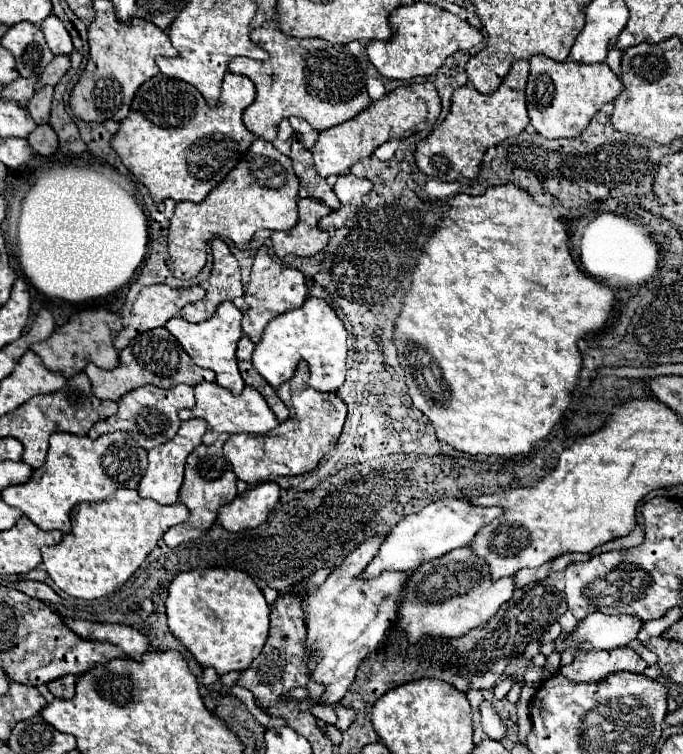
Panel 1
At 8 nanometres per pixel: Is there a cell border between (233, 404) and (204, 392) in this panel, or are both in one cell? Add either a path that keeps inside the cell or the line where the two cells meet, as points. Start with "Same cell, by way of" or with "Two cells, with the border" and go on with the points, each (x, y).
Same cell, by way of (225, 409)

